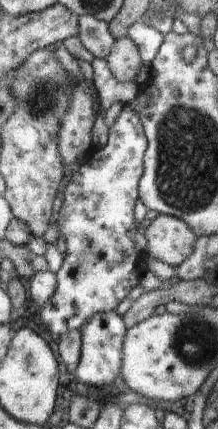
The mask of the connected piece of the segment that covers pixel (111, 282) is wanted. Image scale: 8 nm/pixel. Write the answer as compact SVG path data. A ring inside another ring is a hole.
M123 105L109 128L106 144L90 154L70 176L58 219L67 250L55 274L56 290L39 311L41 322L52 333L62 336L67 330L80 330L92 315L114 311L139 284L142 264L134 246L137 232L134 206L139 199L146 147L147 138L137 112L130 105Z

